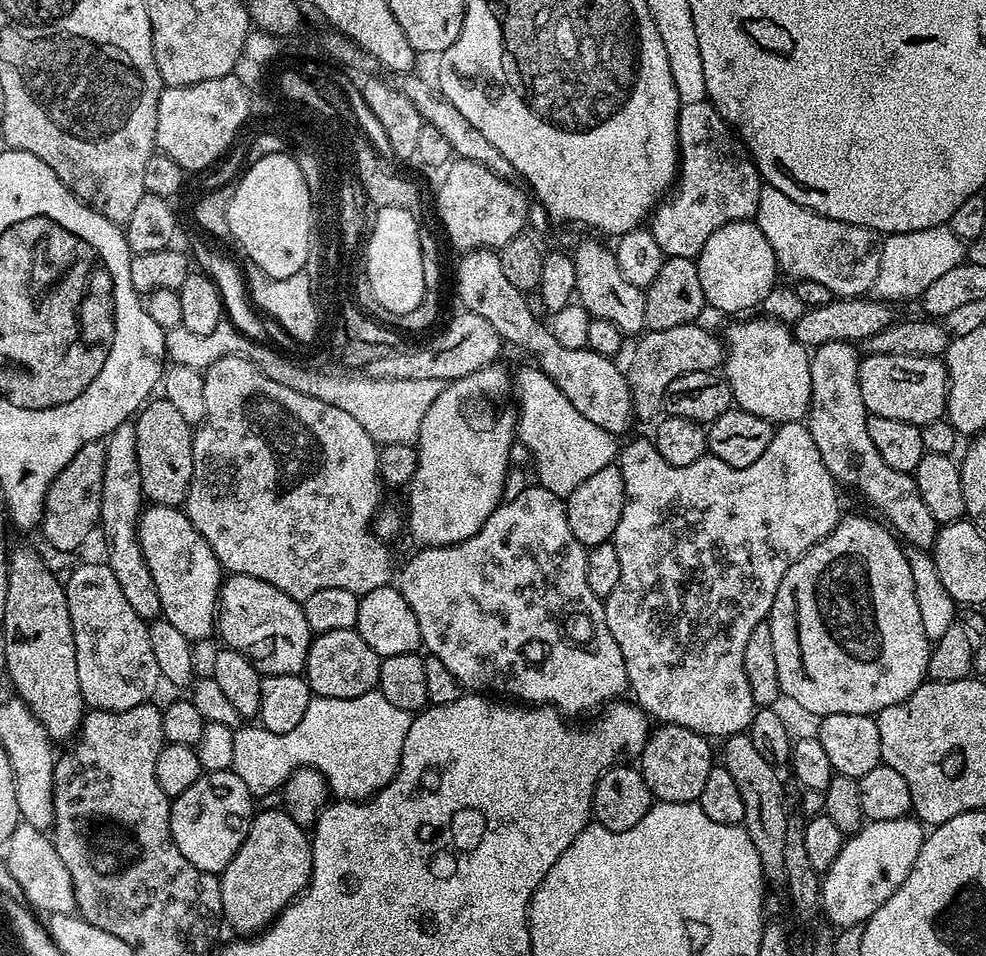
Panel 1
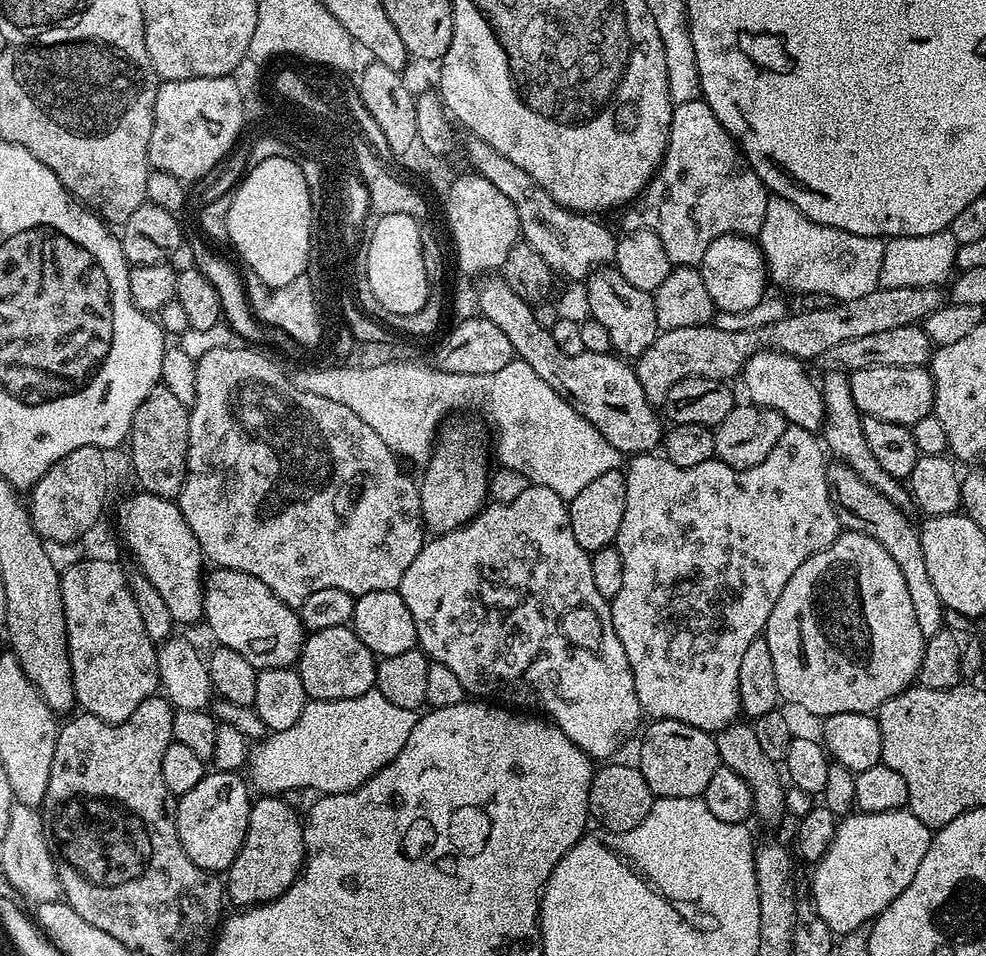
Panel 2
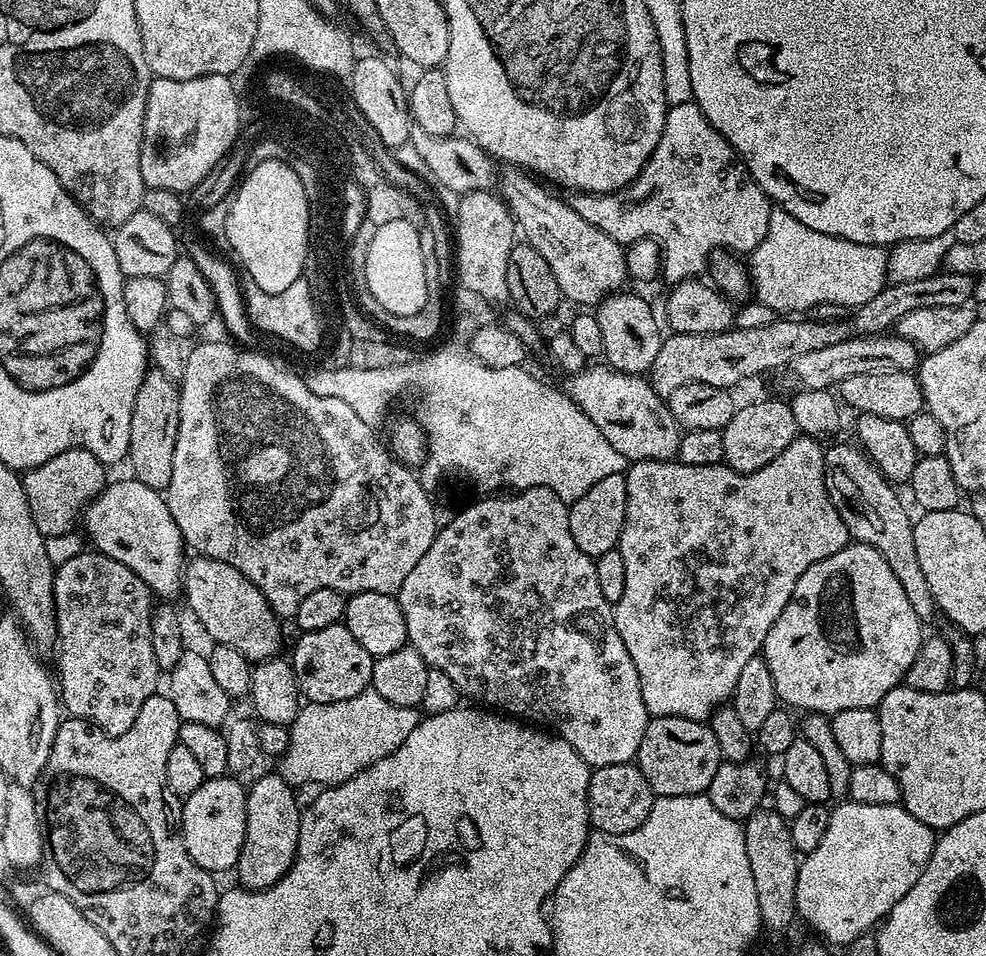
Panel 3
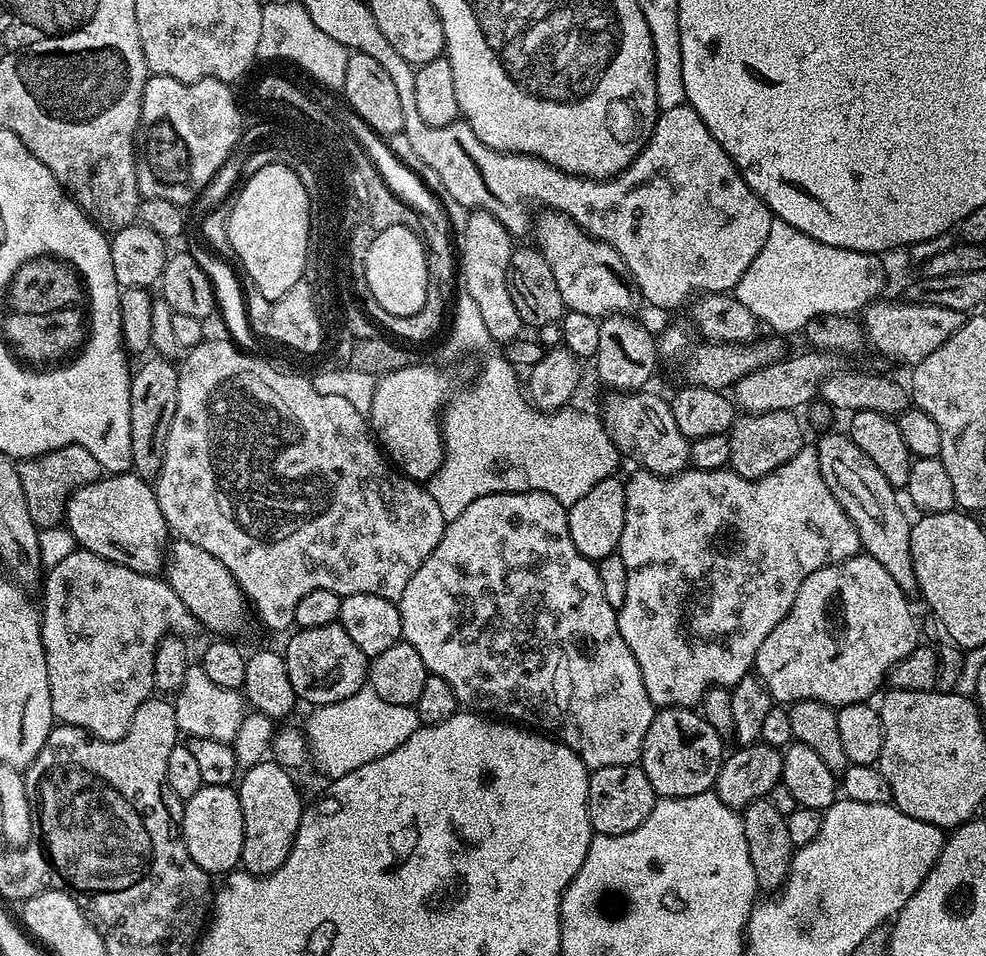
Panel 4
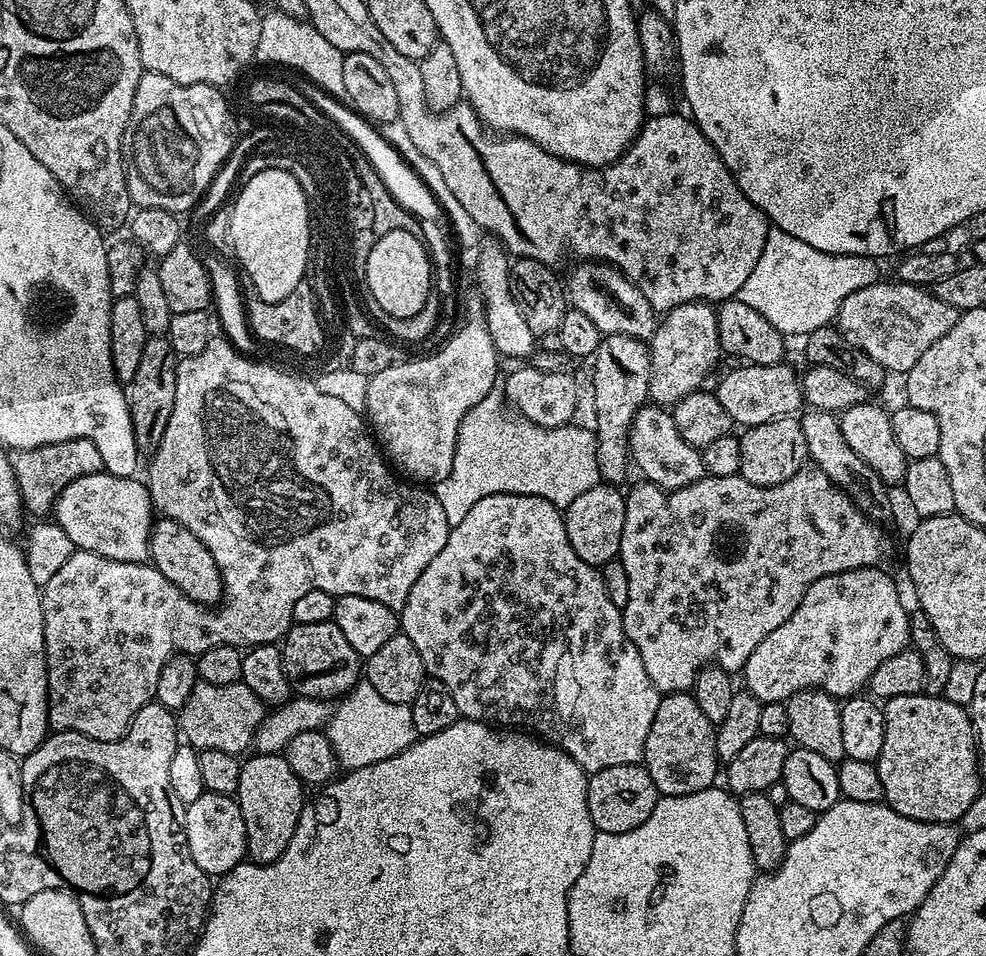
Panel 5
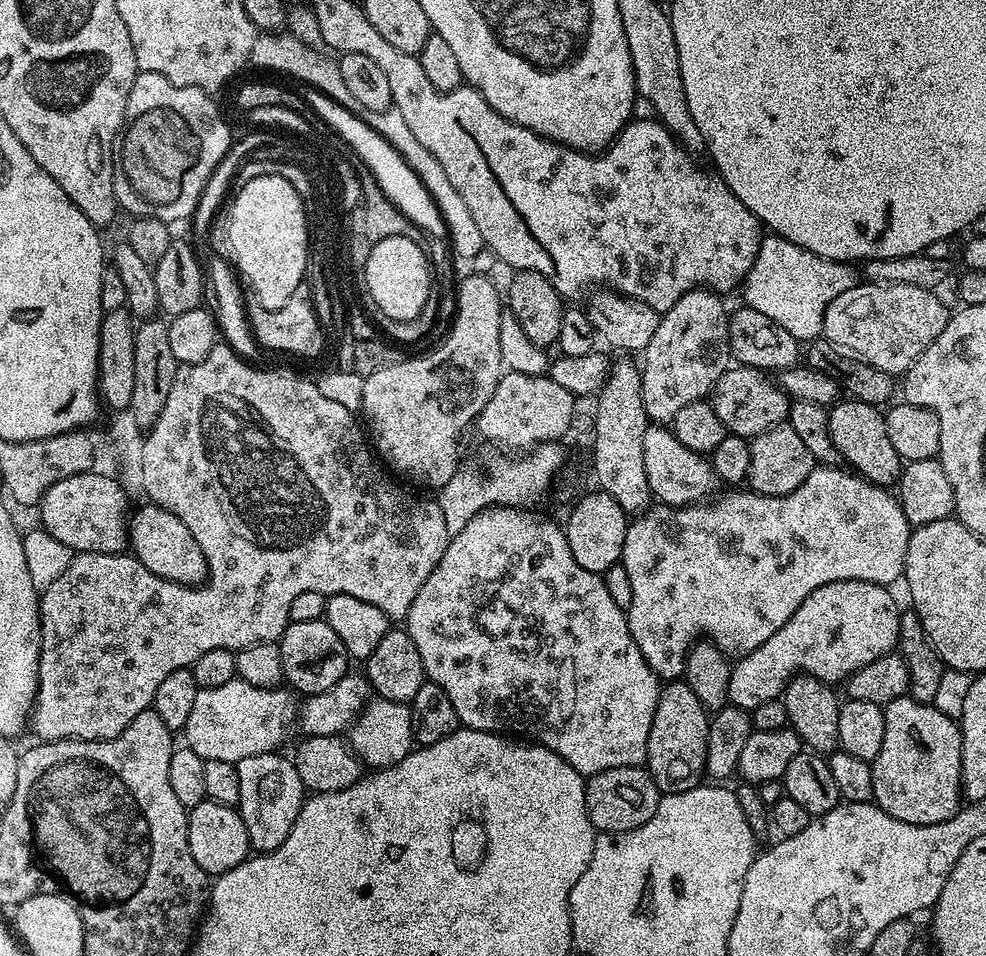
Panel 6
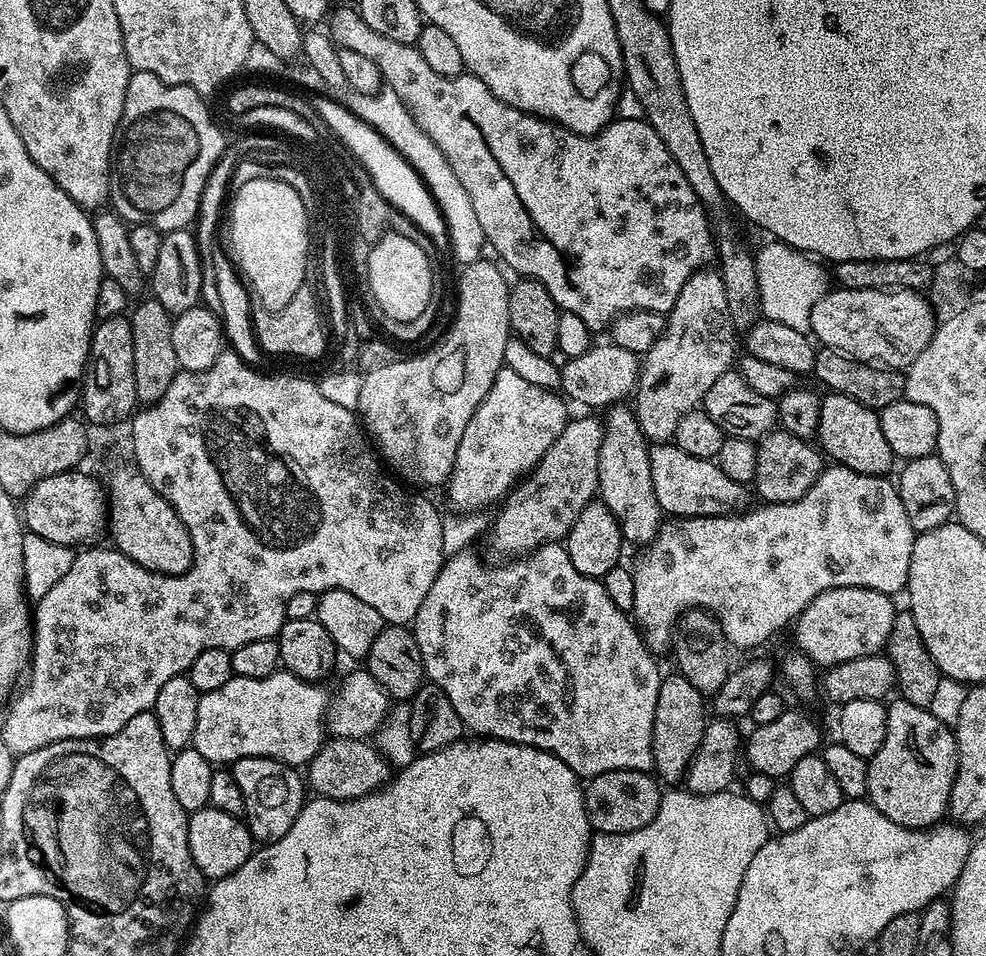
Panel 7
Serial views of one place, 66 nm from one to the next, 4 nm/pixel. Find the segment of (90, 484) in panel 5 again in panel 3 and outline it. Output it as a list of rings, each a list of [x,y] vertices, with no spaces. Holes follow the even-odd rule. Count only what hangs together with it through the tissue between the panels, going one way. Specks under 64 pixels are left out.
[[[134,478],[127,479],[113,479],[89,502],[82,517],[83,531],[100,555],[114,558],[114,562],[134,570],[146,582],[153,597],[164,602],[175,601],[175,596],[182,592],[182,569],[186,563],[177,513],[157,489]]]

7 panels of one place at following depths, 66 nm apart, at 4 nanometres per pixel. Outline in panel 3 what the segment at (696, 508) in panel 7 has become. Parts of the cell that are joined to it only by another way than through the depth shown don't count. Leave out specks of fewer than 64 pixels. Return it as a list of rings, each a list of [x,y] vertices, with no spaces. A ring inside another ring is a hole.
[[[596,362],[593,366],[585,366],[580,372],[573,372],[562,384],[563,391],[568,397],[584,411],[586,418],[598,426],[598,431],[618,454],[622,454],[625,461],[635,462],[638,460],[670,460],[676,456],[680,445],[682,429],[675,418],[670,414],[665,397],[660,396],[653,390],[651,383],[643,375],[631,376],[629,372],[619,372],[617,368],[609,368],[607,363]]]

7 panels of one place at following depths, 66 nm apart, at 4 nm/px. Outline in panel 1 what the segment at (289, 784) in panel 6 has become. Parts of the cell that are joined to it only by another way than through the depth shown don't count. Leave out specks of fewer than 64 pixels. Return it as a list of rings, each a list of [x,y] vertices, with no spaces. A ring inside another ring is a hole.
[[[285,810],[257,811],[246,842],[219,873],[224,920],[236,934],[256,934],[268,927],[301,892],[312,877],[309,833]]]

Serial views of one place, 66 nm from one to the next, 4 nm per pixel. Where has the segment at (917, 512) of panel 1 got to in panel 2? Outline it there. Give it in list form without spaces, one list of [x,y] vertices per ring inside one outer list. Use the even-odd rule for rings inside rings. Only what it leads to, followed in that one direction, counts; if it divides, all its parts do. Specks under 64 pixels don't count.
[[[828,370],[825,373],[824,380],[822,379],[820,384],[820,393],[824,399],[822,443],[825,449],[831,455],[833,452],[836,455],[833,457],[839,463],[850,466],[850,470],[854,470],[858,478],[862,478],[864,482],[870,482],[870,486],[874,486],[878,494],[882,494],[890,502],[899,506],[907,505],[910,500],[907,487],[890,474],[886,474],[886,470],[878,466],[874,454],[870,454],[870,446],[866,446],[866,434],[862,434],[862,413],[858,410],[858,406],[854,406],[854,394],[850,394],[848,376],[840,370]]]

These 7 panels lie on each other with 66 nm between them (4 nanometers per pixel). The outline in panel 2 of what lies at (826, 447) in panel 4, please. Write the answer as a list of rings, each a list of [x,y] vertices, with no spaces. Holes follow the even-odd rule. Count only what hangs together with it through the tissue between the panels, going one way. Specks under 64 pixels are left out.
[[[839,462],[828,464],[826,482],[830,490],[830,502],[834,506],[836,516],[840,520],[841,529],[850,532],[861,532],[874,538],[898,562],[898,570],[906,578],[906,590],[910,593],[910,602],[914,606],[914,618],[918,618],[918,630],[922,630],[925,638],[938,634],[940,628],[945,627],[946,609],[938,598],[938,590],[934,590],[934,582],[930,582],[930,570],[926,570],[926,558],[922,555],[922,542],[917,525],[911,524],[904,517],[904,510],[897,504],[890,502],[870,482],[864,482],[850,470],[850,466]]]

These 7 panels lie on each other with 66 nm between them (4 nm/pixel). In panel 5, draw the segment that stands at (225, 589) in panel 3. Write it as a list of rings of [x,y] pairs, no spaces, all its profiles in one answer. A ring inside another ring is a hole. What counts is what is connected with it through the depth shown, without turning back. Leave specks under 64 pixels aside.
[[[171,518],[157,519],[152,525],[152,536],[148,539],[148,554],[152,567],[159,570],[162,578],[174,582],[174,586],[178,586],[182,594],[199,604],[215,606],[220,603],[224,583],[218,562],[214,562],[214,554],[206,550],[206,546],[187,523]]]

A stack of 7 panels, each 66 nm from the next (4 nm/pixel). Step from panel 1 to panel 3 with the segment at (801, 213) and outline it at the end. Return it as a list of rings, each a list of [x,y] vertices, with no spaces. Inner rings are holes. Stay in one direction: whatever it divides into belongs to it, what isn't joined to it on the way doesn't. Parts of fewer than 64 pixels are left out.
[[[779,206],[773,207],[770,226],[766,226],[766,238],[762,238],[762,242],[758,242],[751,252],[746,267],[755,299],[765,304],[773,314],[804,314],[807,308],[816,308],[819,304],[837,304],[840,308],[855,310],[870,302],[870,298],[874,298],[874,294],[881,292],[888,284],[888,252],[881,245],[850,242],[846,238],[818,234],[818,230],[802,226],[794,214]]]

